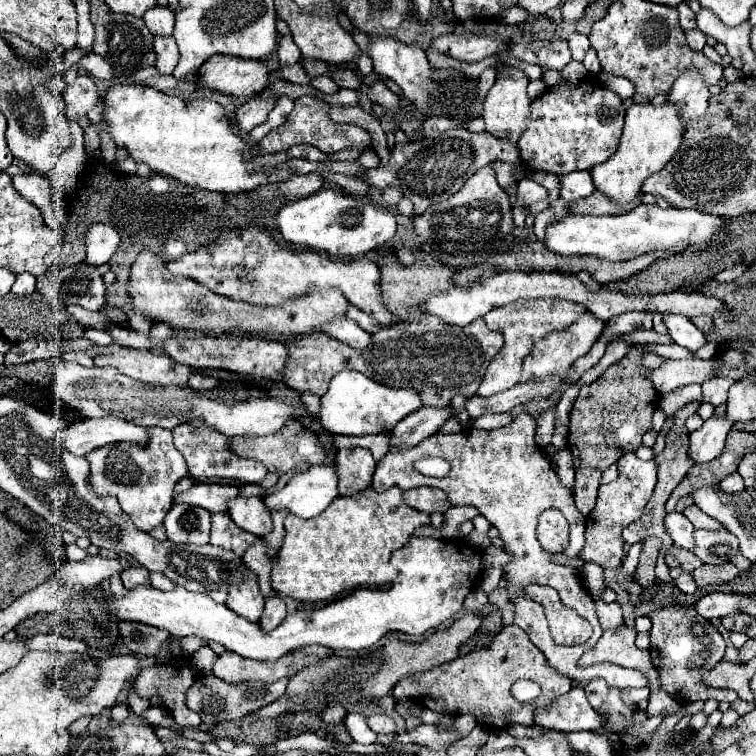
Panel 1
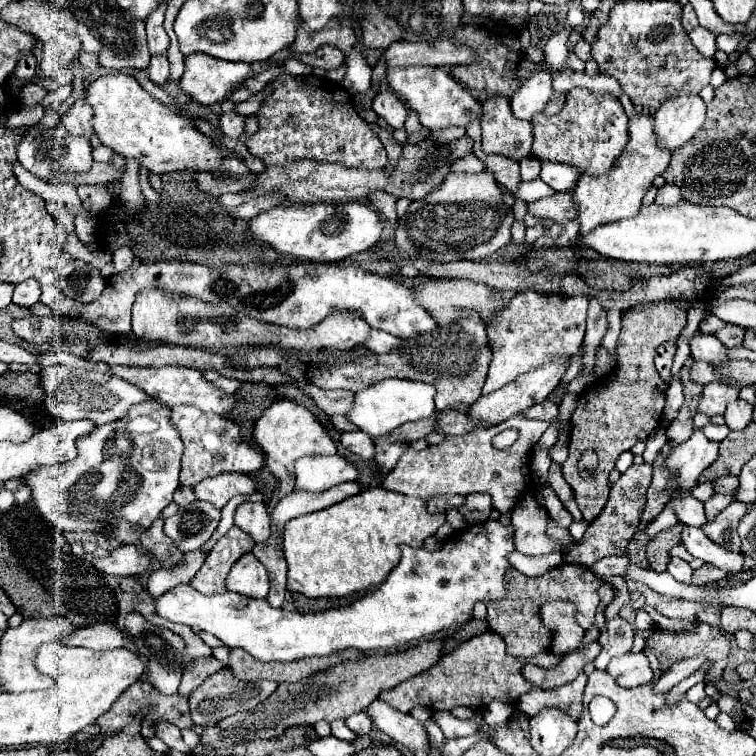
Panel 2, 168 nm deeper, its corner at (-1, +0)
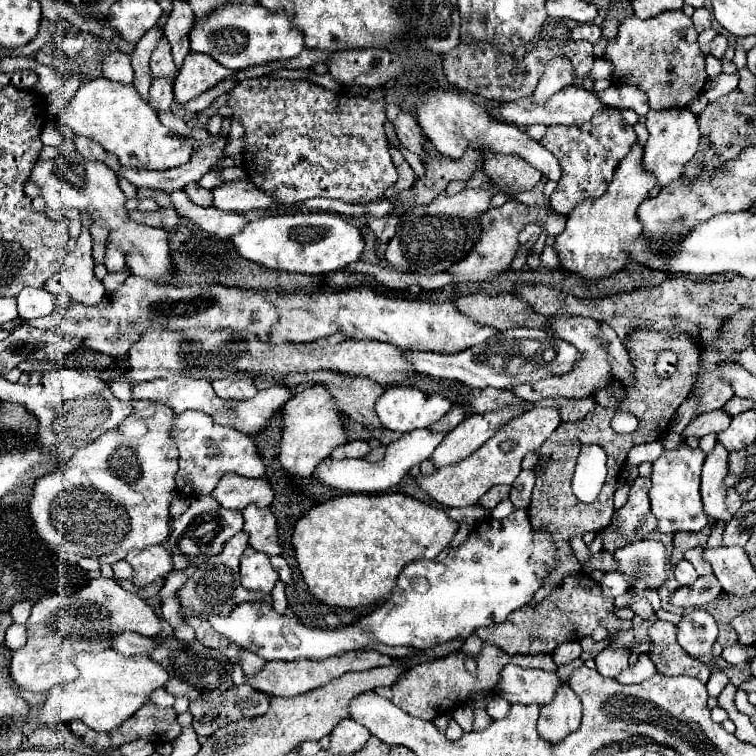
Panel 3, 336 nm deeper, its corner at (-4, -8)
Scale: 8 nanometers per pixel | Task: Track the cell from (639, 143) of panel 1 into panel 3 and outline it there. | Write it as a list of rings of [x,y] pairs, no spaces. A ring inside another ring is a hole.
[[[633,145],[629,155],[619,163],[611,185],[605,195],[597,199],[583,201],[567,215],[567,227],[555,237],[553,249],[559,255],[561,267],[569,273],[577,273],[585,279],[603,279],[621,271],[629,261],[629,247],[641,235],[641,223],[637,221],[637,207],[647,199],[649,191],[655,187],[653,179],[645,169],[641,169],[643,147]]]

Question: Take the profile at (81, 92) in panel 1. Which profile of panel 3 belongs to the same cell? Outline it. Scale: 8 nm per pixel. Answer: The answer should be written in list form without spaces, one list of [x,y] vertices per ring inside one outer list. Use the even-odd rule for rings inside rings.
[[[75,137],[75,149],[87,161],[101,161],[103,163],[107,159],[107,151],[87,137]]]

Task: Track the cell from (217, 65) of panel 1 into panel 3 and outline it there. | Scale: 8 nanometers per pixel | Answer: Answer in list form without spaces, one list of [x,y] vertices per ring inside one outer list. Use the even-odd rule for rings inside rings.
[[[189,53],[183,65],[177,71],[173,81],[173,93],[179,103],[191,101],[193,97],[201,95],[203,91],[215,87],[221,79],[231,77],[233,71],[217,63],[211,55],[205,53]]]

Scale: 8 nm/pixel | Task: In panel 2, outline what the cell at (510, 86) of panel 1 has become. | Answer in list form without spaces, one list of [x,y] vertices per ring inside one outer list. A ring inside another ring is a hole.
[[[488,97],[482,111],[482,151],[486,155],[504,155],[514,161],[530,155],[532,123],[514,117],[508,97]]]

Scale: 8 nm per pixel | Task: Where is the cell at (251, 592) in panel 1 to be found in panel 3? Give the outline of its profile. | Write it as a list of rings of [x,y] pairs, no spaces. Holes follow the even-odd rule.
[[[247,547],[241,555],[241,583],[251,591],[271,593],[279,575],[273,569],[269,555],[253,547]]]

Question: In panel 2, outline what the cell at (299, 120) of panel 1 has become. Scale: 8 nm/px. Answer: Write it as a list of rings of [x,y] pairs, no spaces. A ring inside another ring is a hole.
[[[282,73],[274,83],[274,93],[264,99],[260,111],[256,113],[260,119],[260,129],[246,141],[248,151],[262,159],[266,165],[286,165],[300,159],[314,159],[322,163],[342,163],[358,169],[382,169],[386,165],[386,151],[382,149],[380,139],[372,133],[368,123],[356,113],[356,107],[340,83],[330,81],[328,77],[304,75],[294,77]]]

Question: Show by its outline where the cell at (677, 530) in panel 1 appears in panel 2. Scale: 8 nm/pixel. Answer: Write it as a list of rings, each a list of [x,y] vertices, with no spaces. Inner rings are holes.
[[[684,525],[682,529],[682,545],[686,551],[704,563],[716,565],[720,569],[726,569],[730,573],[740,573],[742,571],[742,555],[732,553],[728,549],[722,549],[720,545],[714,545],[698,527]]]

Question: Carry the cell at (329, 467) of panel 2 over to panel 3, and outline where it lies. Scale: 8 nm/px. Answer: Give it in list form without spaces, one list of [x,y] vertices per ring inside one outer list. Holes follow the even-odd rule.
[[[413,429],[405,433],[401,439],[393,441],[387,445],[385,457],[381,461],[369,463],[365,459],[325,459],[317,465],[315,477],[329,487],[341,489],[341,491],[351,491],[351,493],[385,493],[393,485],[397,485],[413,465],[419,465],[421,461],[429,459],[435,447],[445,439],[445,433],[435,433],[431,429]]]

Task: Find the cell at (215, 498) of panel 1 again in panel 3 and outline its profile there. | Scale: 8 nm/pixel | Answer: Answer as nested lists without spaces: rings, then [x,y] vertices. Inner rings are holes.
[[[229,473],[221,477],[211,495],[225,509],[245,509],[251,503],[257,507],[269,507],[273,501],[273,487],[267,479],[247,479]]]

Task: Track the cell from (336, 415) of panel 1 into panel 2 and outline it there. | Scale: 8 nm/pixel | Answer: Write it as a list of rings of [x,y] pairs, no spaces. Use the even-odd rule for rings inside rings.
[[[384,379],[370,387],[364,387],[354,393],[352,407],[346,413],[346,419],[354,423],[360,431],[368,433],[372,439],[380,437],[382,433],[390,433],[404,423],[418,421],[428,417],[434,411],[434,387],[418,381],[402,381],[402,379]]]

